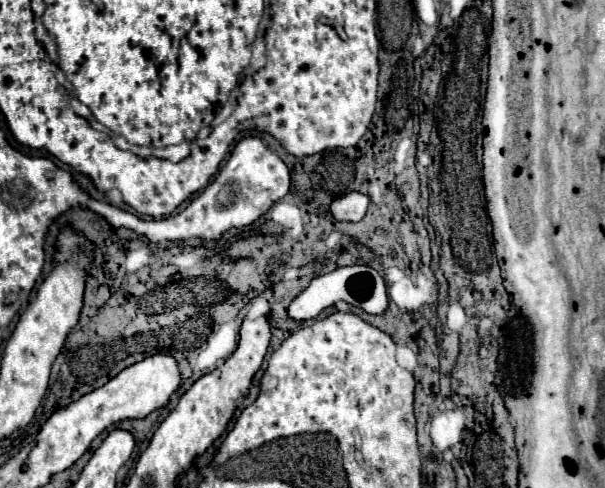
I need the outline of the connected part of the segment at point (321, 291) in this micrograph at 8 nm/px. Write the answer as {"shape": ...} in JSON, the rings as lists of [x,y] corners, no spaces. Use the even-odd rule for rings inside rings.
{"shape":[[[352,265],[352,267],[334,269],[332,273],[314,277],[310,281],[310,285],[292,299],[292,303],[288,305],[286,311],[288,311],[288,317],[294,321],[308,321],[308,319],[314,319],[326,307],[332,307],[336,301],[346,301],[350,305],[358,303],[358,307],[362,307],[366,313],[376,313],[376,315],[380,311],[386,311],[388,293],[386,293],[382,275],[368,265]]]}

